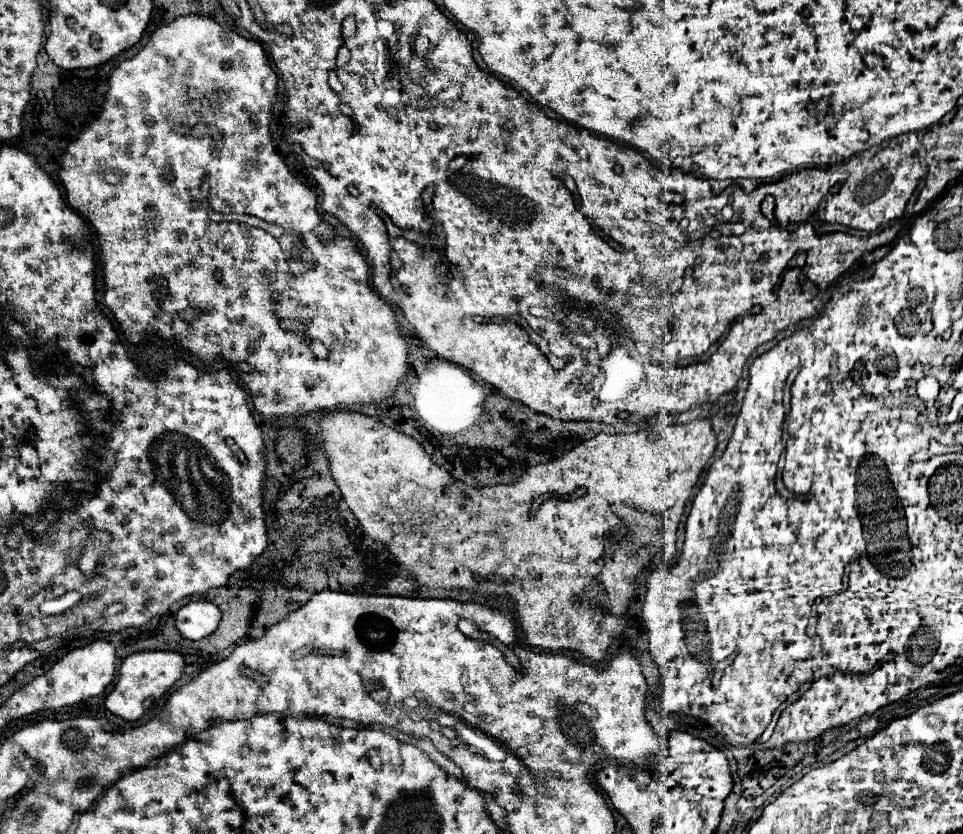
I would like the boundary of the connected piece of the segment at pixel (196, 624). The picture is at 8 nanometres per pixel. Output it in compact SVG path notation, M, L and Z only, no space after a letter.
M192 601L182 605L176 613L176 629L182 637L198 641L216 631L220 623L220 609L210 601Z

